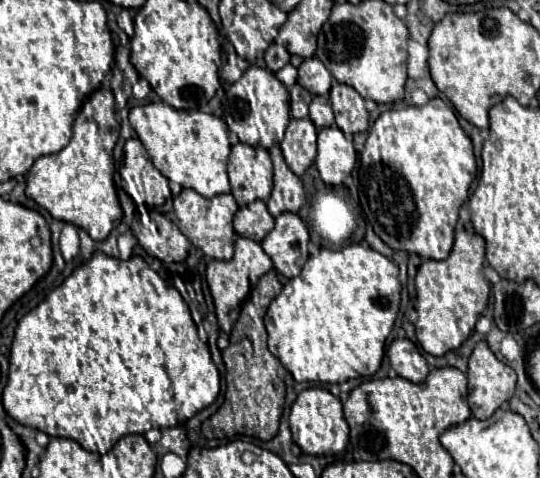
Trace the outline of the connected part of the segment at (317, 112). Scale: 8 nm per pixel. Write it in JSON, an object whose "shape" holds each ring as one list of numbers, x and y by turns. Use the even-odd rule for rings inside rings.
{"shape":[[314,97,310,103,310,119,318,129,334,125,334,113,328,97]]}

